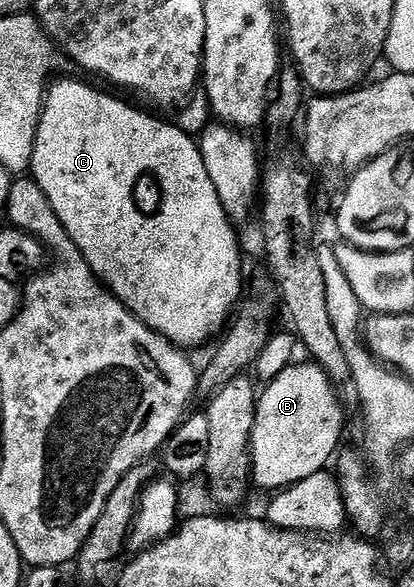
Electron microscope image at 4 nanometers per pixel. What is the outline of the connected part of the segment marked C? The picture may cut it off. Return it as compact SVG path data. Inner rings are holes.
M75 78L55 80L39 114L29 174L49 196L57 220L65 224L96 278L137 320L180 348L203 346L214 334L224 333L231 309L241 302L245 255L240 235L209 180L199 142L182 126L170 126Z

